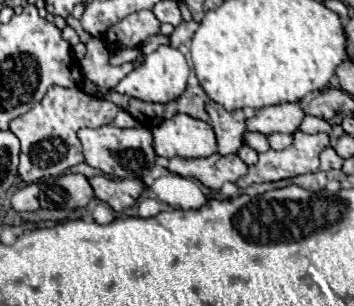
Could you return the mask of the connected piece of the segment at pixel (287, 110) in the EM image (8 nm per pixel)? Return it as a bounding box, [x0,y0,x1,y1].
[246,102,306,136]

